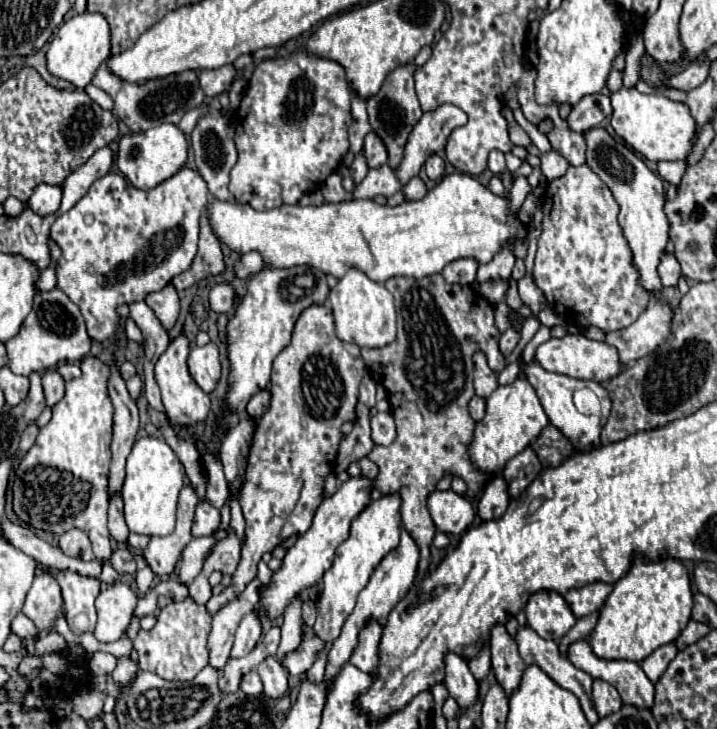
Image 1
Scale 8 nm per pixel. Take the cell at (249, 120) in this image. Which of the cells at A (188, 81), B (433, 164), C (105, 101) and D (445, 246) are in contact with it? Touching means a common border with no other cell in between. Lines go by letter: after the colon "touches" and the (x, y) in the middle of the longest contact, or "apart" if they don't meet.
A: apart
B: apart
C: apart
D: touches (265, 208)

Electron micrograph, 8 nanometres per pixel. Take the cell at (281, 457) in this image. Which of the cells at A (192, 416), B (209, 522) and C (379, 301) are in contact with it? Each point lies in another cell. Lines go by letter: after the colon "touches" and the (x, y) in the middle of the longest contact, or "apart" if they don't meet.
A: apart
B: apart
C: touches (335, 328)

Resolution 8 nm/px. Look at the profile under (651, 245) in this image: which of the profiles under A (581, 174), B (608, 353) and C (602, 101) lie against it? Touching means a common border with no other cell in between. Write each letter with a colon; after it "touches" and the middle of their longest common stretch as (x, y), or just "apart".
A: touches (620, 228)
B: apart
C: touches (592, 128)

